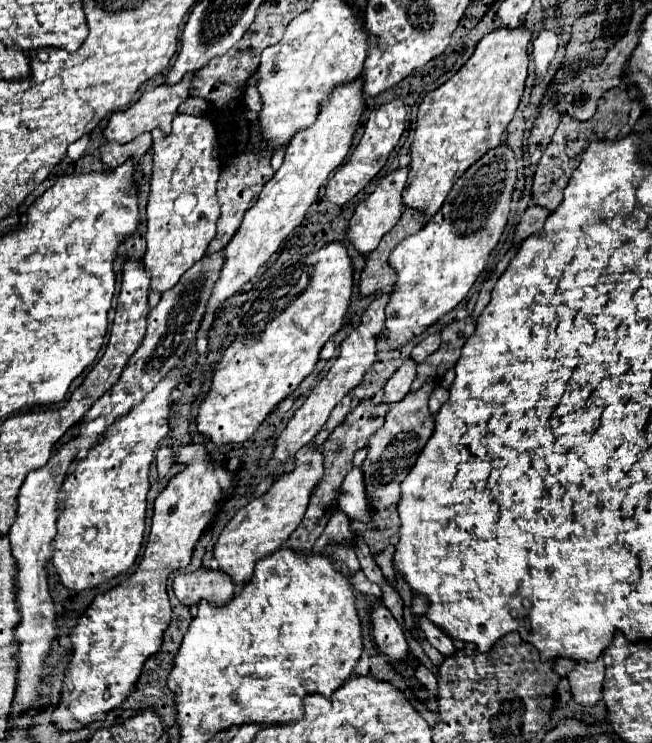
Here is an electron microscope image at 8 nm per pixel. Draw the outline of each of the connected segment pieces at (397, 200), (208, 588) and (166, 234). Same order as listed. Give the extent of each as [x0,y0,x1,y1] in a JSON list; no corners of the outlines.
[[348,166,408,254],[172,568,234,606],[144,114,220,292]]

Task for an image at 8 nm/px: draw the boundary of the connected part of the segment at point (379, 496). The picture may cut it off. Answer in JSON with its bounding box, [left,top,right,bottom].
[350,380,436,554]

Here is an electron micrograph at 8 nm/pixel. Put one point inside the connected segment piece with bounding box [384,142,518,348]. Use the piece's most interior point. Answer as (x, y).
(436, 267)

